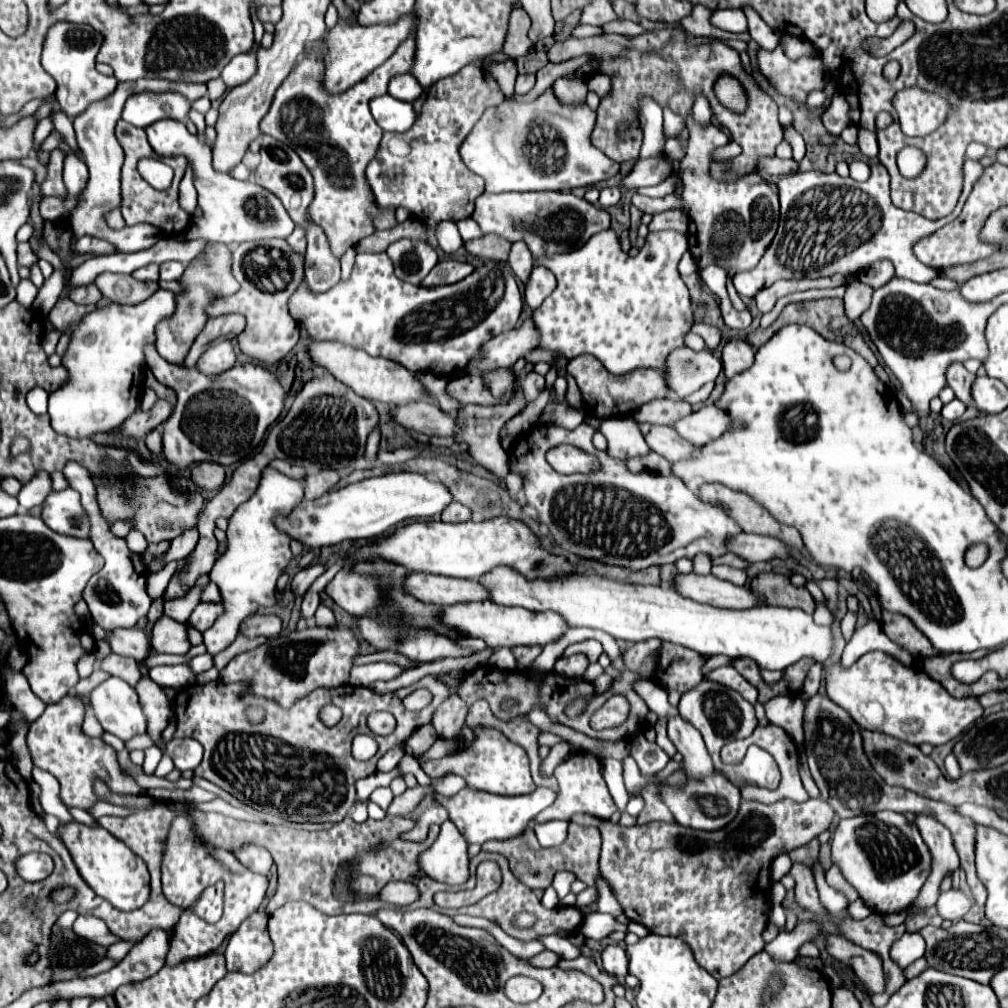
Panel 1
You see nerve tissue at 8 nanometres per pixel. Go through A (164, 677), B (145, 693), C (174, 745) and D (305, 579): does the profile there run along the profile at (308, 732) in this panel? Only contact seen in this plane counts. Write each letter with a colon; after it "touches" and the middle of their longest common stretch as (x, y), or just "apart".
A: touches (185, 686)
B: touches (171, 710)
C: touches (198, 742)
D: apart

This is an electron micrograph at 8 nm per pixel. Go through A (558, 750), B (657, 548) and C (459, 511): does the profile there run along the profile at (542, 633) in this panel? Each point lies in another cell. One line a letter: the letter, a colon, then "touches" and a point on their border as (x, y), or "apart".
A: apart
B: apart
C: apart

